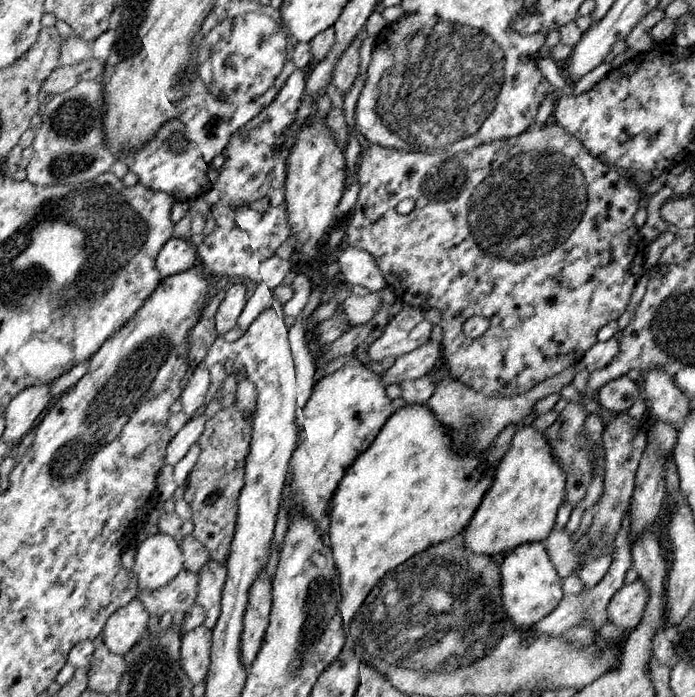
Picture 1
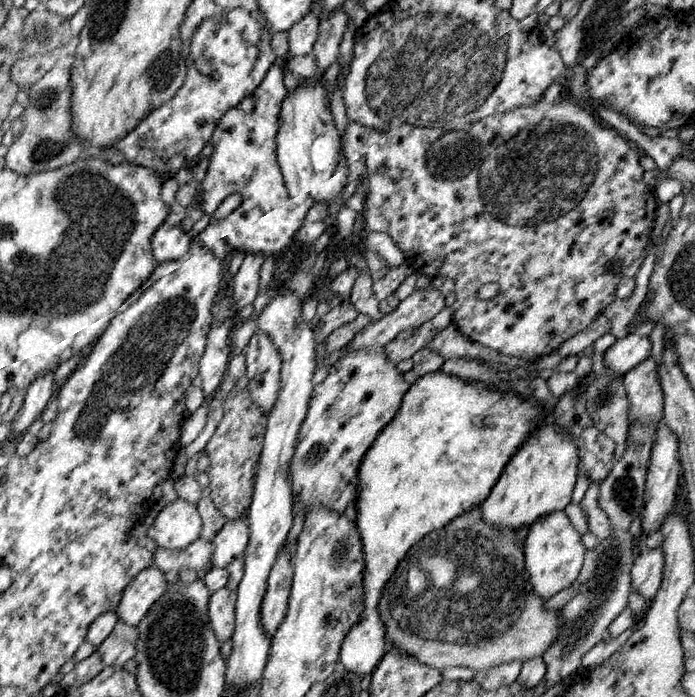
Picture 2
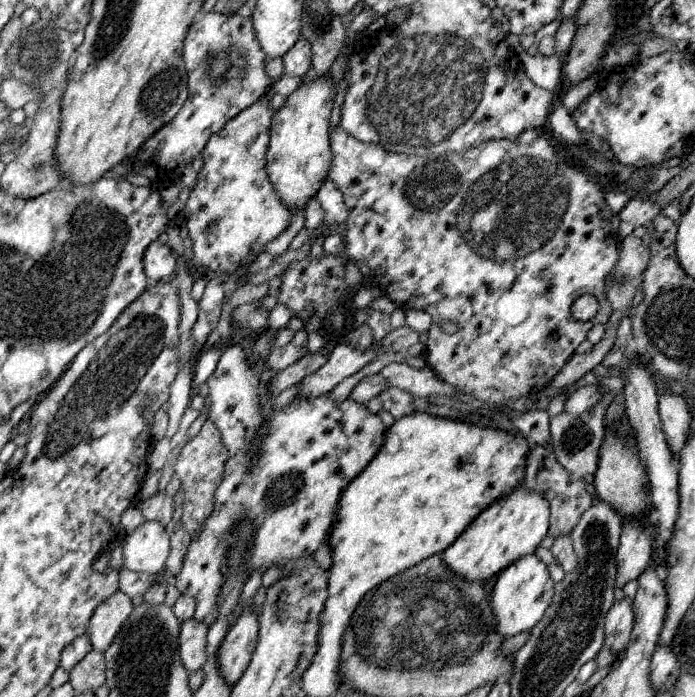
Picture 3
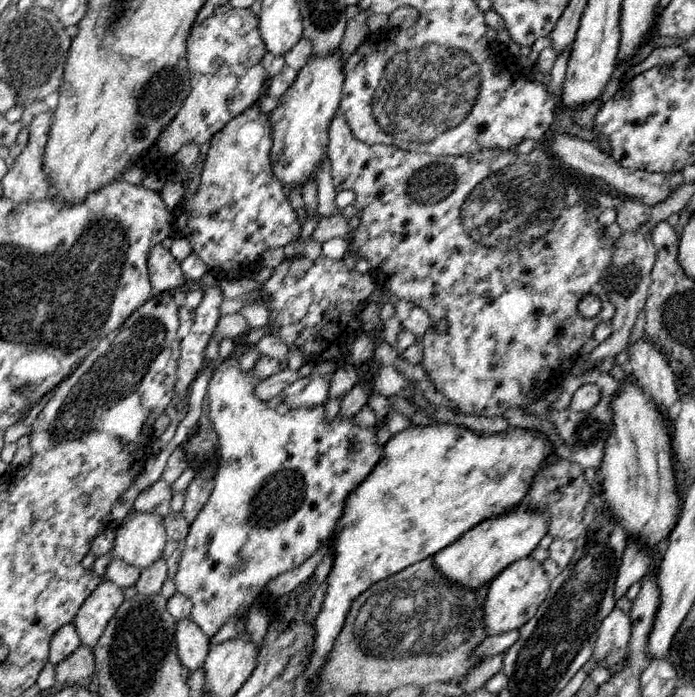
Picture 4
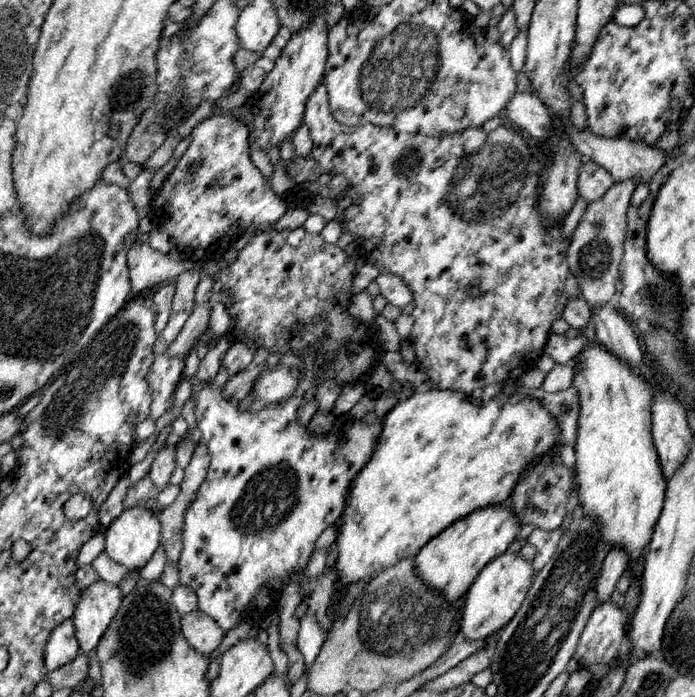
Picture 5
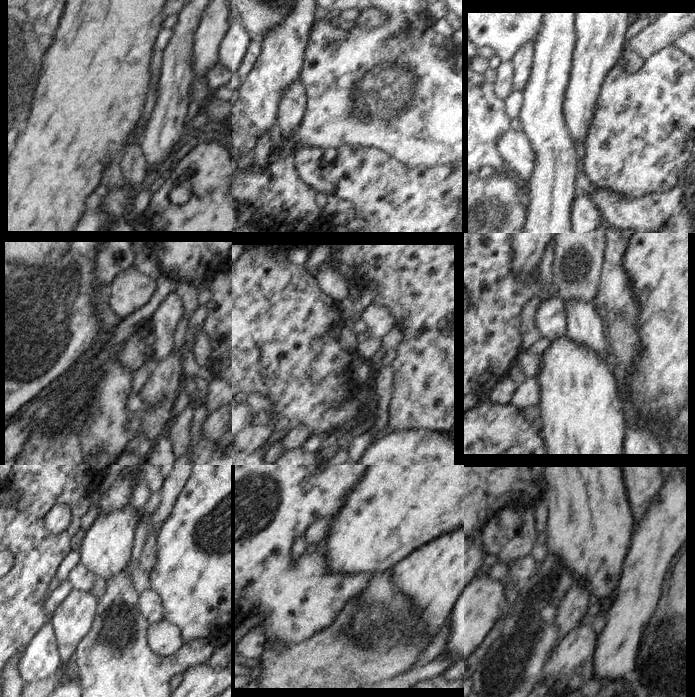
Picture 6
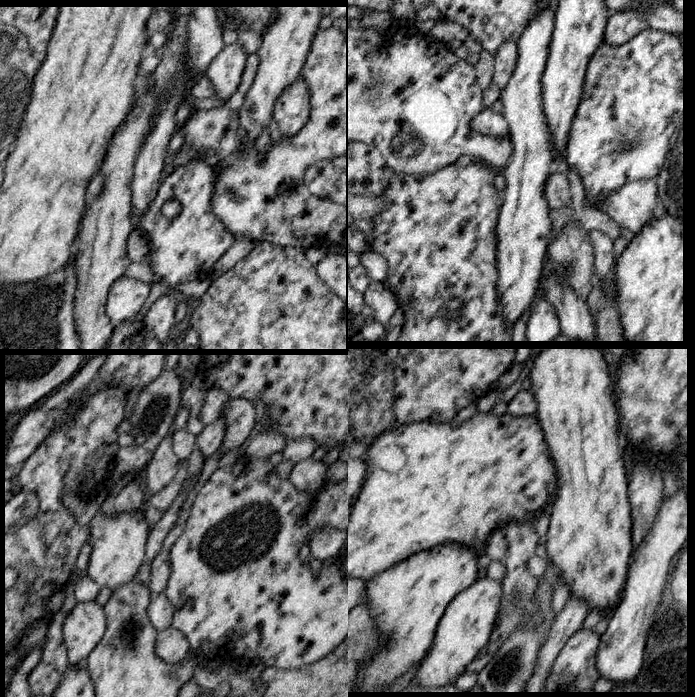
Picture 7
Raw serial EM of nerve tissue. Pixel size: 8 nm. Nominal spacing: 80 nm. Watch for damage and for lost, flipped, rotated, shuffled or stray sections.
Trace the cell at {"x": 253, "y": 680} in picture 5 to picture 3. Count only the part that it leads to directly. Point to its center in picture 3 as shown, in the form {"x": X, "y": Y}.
{"x": 236, "y": 655}

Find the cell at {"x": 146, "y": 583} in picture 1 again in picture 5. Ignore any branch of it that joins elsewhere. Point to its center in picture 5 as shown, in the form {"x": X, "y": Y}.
{"x": 131, "y": 539}

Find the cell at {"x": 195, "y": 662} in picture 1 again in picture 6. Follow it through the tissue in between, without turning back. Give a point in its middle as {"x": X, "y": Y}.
{"x": 164, "y": 637}

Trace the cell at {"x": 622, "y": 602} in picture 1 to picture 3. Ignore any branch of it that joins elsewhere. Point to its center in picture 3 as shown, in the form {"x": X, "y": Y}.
{"x": 619, "y": 623}

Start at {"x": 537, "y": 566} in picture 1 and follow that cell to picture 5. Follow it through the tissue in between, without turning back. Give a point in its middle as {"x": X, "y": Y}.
{"x": 496, "y": 595}

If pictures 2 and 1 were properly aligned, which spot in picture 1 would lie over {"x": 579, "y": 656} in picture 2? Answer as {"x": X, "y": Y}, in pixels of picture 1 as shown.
{"x": 549, "y": 691}

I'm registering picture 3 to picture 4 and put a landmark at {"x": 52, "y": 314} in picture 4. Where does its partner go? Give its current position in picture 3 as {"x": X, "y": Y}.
{"x": 44, "y": 314}

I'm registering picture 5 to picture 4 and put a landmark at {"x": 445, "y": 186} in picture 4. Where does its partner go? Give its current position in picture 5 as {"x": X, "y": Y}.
{"x": 421, "y": 166}

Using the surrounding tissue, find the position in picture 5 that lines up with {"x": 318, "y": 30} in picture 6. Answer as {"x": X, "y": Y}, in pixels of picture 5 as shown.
{"x": 340, "y": 10}

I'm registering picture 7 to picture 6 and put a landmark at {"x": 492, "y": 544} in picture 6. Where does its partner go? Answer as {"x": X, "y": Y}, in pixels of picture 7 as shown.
{"x": 495, "y": 541}

